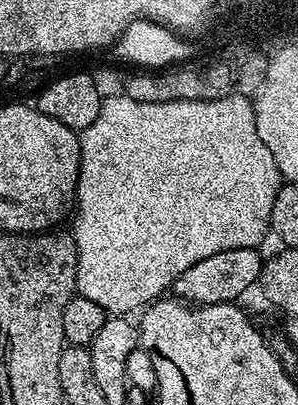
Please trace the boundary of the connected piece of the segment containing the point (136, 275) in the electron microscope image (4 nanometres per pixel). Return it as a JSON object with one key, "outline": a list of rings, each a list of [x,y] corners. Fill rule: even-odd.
{"outline":[[[117,93],[103,100],[98,109],[98,117],[94,117],[92,122],[85,131],[80,135],[80,176],[78,177],[78,185],[76,186],[76,201],[74,204],[74,216],[76,215],[76,228],[74,234],[76,237],[76,248],[80,256],[78,257],[78,273],[76,274],[76,289],[79,295],[89,298],[90,301],[97,302],[102,305],[102,309],[109,316],[124,317],[128,311],[139,312],[141,309],[147,308],[156,302],[171,288],[172,282],[176,280],[182,273],[186,273],[186,269],[190,269],[190,265],[198,265],[198,261],[202,261],[205,257],[214,257],[214,253],[222,253],[226,249],[242,249],[243,247],[261,246],[260,242],[264,239],[264,234],[269,234],[272,225],[272,210],[274,209],[274,201],[278,197],[282,186],[280,170],[274,161],[274,157],[270,153],[270,149],[266,149],[266,145],[262,141],[262,137],[258,137],[258,125],[256,124],[256,109],[251,98],[239,95],[237,93],[229,93],[223,95],[220,99],[183,99],[182,101],[162,101],[161,103],[151,103],[150,101],[134,101],[128,95]]]}

